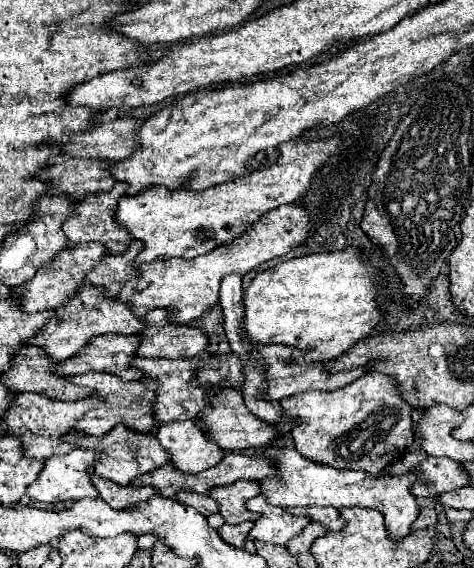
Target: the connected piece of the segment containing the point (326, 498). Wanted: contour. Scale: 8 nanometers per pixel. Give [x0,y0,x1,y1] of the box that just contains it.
[237,447,419,541]

